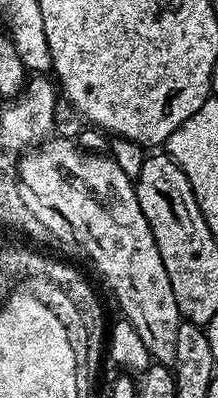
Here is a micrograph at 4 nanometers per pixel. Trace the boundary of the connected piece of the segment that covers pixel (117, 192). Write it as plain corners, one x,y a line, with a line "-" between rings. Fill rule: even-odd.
49,138
23,153
18,160
18,180
35,205
36,217
44,223
45,229
49,233
52,231
60,240
73,240
92,259
93,266
104,275
105,282
112,287
124,311
121,312
123,319
133,324
151,359
155,363
172,366
182,317
178,302
174,302
174,290
170,286
166,266
162,266
162,254
158,254
158,246
154,242
146,214
142,214
138,206
133,181
122,174
111,155
91,156
68,138

